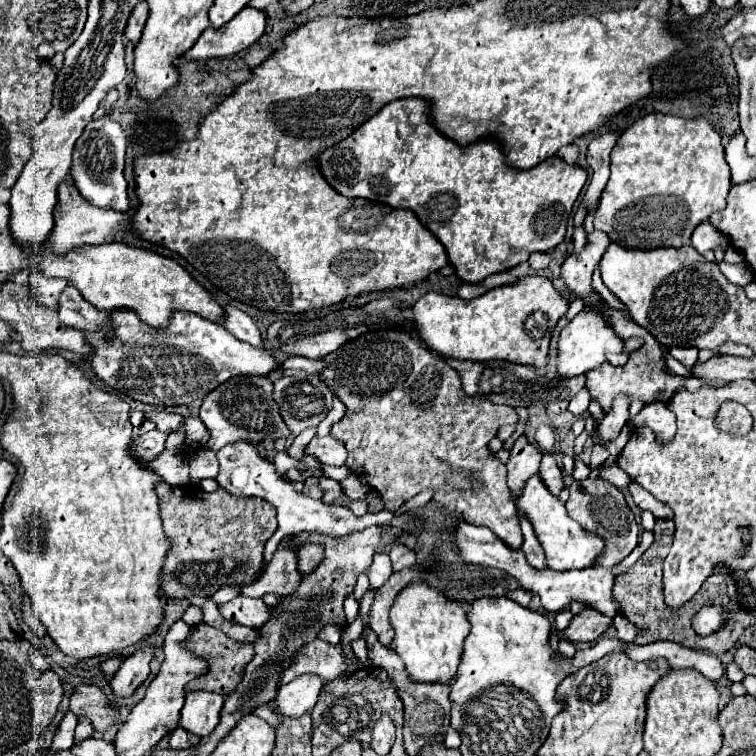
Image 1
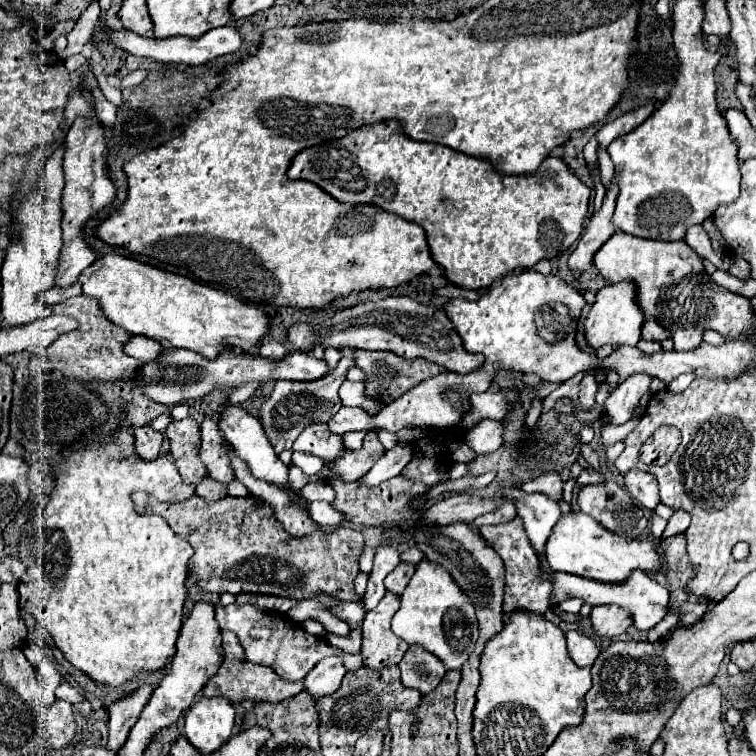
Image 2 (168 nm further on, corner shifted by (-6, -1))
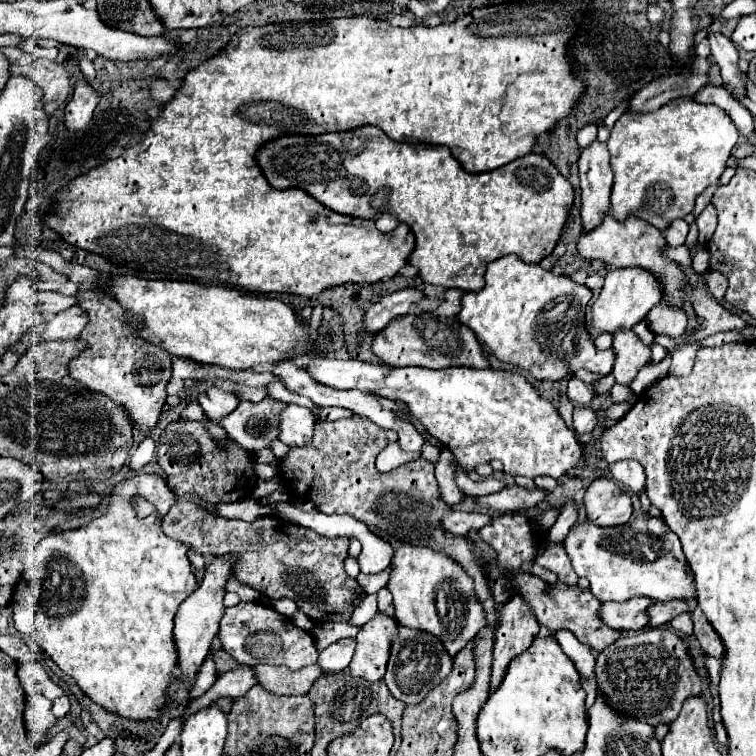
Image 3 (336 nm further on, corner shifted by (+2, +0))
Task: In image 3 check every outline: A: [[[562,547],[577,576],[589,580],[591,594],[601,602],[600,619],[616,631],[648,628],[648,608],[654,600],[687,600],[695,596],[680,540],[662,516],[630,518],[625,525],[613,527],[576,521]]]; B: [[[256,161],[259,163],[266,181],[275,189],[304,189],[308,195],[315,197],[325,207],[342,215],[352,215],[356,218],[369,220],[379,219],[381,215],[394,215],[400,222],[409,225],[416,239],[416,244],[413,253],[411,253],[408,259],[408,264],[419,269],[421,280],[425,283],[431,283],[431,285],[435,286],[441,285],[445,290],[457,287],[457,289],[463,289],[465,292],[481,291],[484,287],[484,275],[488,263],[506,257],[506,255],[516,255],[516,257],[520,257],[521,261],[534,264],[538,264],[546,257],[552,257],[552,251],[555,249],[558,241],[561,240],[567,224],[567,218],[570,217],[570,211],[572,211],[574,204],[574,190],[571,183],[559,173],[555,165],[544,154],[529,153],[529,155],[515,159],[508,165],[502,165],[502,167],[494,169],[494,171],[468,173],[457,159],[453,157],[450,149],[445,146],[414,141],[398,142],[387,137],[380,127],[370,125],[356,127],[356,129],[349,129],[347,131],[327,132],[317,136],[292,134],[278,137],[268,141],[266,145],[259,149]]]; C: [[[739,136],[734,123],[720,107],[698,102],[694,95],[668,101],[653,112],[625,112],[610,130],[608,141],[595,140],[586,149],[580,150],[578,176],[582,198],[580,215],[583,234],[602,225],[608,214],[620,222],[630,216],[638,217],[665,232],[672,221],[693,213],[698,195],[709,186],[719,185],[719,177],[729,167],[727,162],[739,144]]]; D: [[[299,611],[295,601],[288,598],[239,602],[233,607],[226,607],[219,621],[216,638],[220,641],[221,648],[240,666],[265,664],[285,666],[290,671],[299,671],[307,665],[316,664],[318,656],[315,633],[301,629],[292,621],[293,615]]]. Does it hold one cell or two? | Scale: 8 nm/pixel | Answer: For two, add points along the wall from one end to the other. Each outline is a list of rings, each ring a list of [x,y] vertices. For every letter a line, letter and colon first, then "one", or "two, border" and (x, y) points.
A: two, border (654, 599), (638, 595), (621, 601), (604, 601), (601, 604)
B: one
C: two, border (606, 142), (611, 171), (614, 175), (609, 196), (610, 213)
D: two, border (263, 602), (268, 603), (284, 616), (291, 618)

